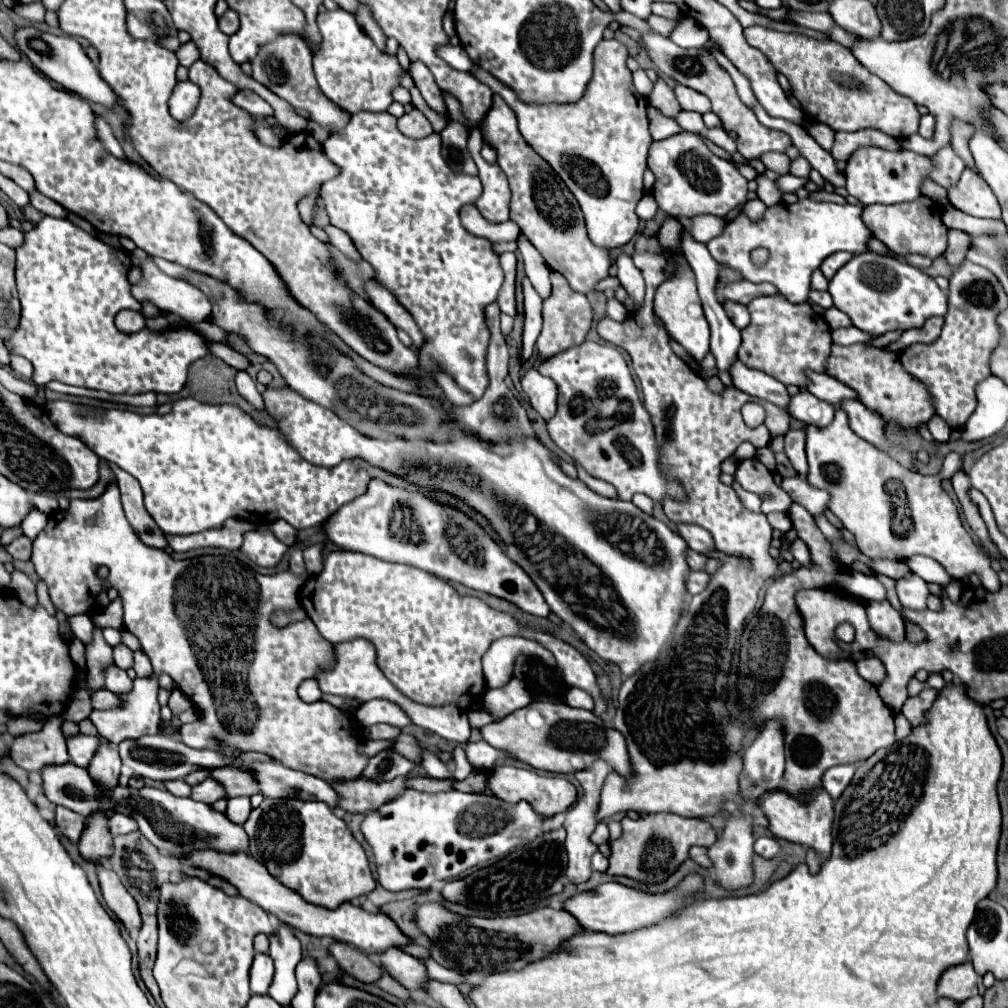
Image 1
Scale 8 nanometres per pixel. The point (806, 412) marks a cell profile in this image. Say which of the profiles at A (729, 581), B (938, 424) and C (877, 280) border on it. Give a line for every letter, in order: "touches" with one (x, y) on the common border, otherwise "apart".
A: touches (789, 414)
B: apart
C: apart

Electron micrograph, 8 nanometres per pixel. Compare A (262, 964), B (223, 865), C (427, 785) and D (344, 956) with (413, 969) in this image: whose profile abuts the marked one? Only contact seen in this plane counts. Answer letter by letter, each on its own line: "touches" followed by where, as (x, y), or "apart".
A: apart
B: touches (386, 949)
C: apart
D: touches (380, 965)

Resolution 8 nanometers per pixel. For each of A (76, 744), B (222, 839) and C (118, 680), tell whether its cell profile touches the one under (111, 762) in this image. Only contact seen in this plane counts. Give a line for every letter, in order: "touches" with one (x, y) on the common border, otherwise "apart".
A: touches (93, 756)
B: touches (97, 781)
C: apart

